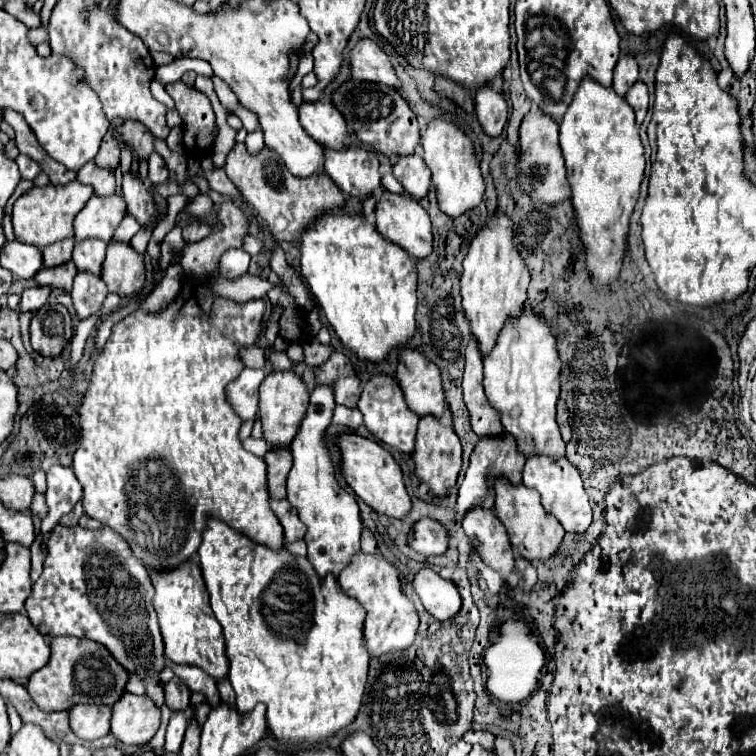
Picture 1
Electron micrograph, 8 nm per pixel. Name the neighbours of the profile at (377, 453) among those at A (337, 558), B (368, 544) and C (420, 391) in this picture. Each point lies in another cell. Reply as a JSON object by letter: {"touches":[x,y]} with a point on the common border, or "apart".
{"A":{"touches":[354,495]},"B":"apart","C":"apart"}

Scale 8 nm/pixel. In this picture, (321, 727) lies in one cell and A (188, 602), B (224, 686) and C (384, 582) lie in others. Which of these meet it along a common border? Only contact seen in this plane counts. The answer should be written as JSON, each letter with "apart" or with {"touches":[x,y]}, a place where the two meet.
{"A":{"touches":[214,614]},"B":{"touches":[232,688]},"C":{"touches":[365,613]}}

